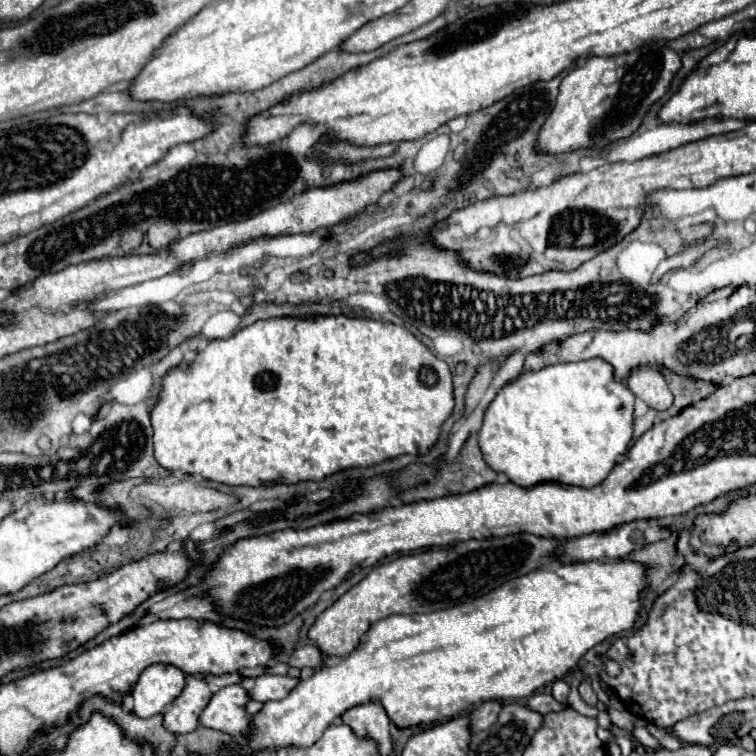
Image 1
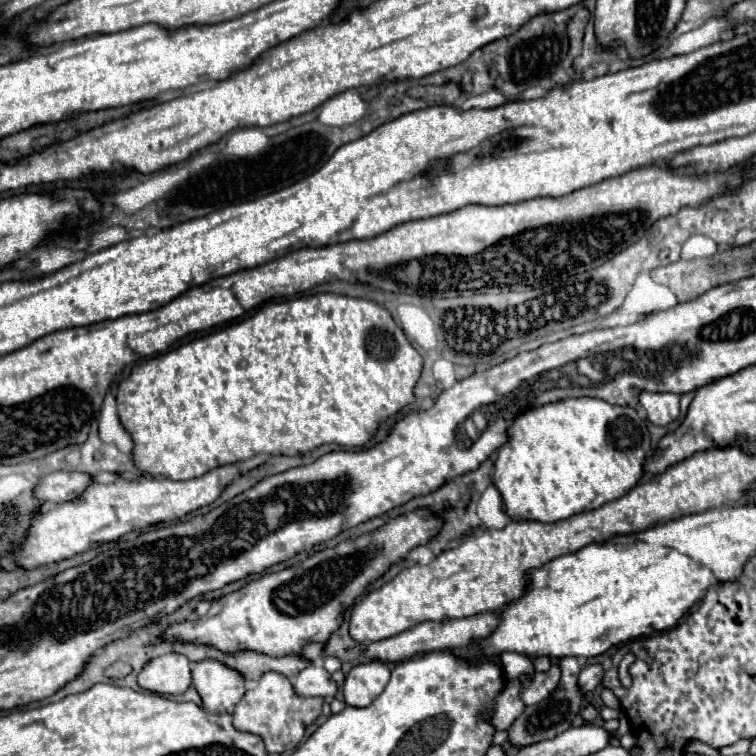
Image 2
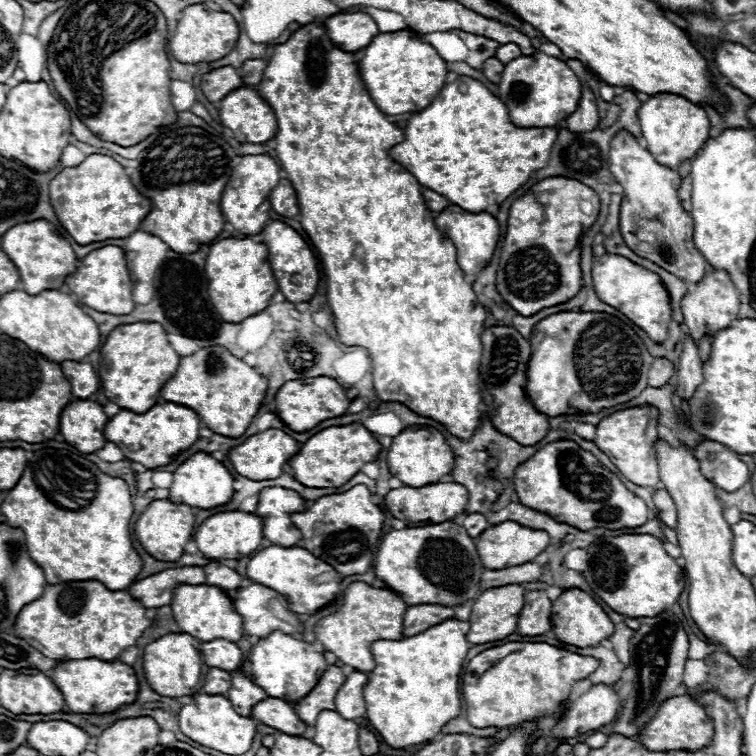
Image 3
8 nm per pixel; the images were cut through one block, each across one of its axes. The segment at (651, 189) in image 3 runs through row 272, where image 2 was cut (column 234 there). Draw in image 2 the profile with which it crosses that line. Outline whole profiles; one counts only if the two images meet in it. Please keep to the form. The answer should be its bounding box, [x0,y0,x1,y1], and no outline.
[192,660,246,714]

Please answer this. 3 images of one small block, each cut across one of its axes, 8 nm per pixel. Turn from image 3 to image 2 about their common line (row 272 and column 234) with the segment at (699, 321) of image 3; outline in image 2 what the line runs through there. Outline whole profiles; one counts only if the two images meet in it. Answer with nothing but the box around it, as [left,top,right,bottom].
[232,672,322,754]

